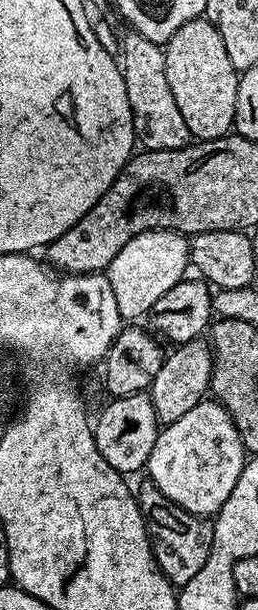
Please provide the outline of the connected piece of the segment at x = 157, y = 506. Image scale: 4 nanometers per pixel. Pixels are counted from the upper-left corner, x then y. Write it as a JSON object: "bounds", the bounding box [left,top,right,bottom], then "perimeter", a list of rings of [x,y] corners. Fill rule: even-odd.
{"bounds":[138,483,212,587],"perimeter":[[[144,483],[144,486],[138,489],[138,500],[142,515],[148,522],[154,559],[162,575],[166,575],[166,579],[174,587],[190,583],[190,579],[198,575],[198,570],[206,563],[206,559],[210,559],[212,521],[178,507],[178,503],[166,499],[166,495],[162,495],[162,491],[158,491],[158,487],[151,483]]]}

